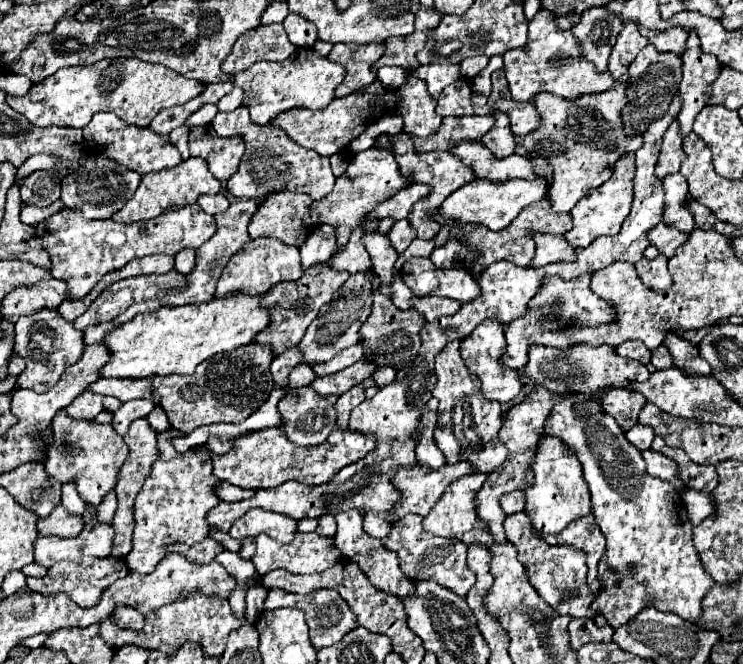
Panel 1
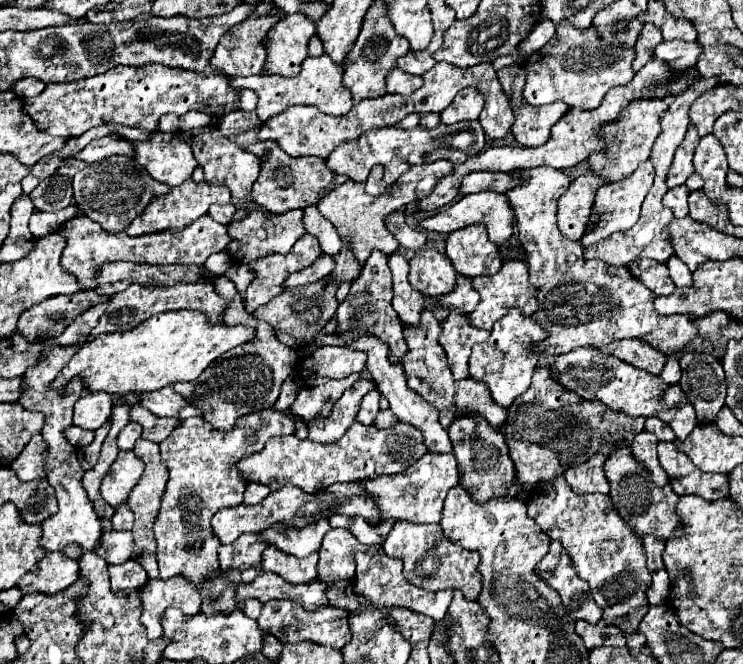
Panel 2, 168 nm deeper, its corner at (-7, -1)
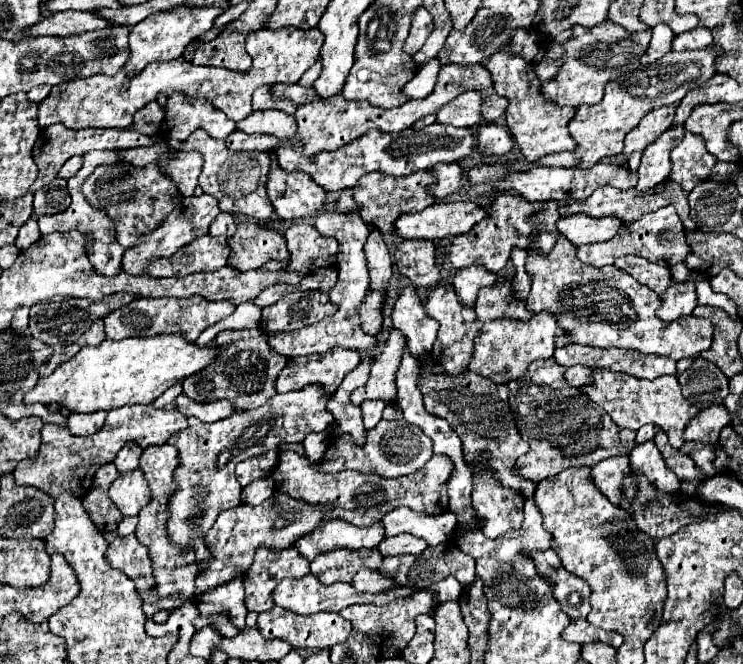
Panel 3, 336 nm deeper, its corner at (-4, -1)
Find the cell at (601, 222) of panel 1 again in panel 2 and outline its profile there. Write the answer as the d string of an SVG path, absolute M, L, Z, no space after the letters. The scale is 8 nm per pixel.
M642 162L628 178L614 182L614 184L604 184L602 188L598 188L594 206L592 206L592 214L590 214L590 220L588 220L588 226L586 226L586 232L580 240L580 244L584 248L588 248L588 246L596 244L598 240L608 238L614 232L630 230L632 224L638 222L638 218L640 218L640 206L652 186L652 182L654 182L654 166L650 162Z

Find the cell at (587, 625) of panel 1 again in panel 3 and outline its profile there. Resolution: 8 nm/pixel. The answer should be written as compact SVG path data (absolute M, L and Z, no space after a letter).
M575 620L563 630L563 640L575 642L575 644L589 644L589 642L607 642L613 648L619 648L623 642L623 636L617 632L605 632L595 626L591 626L587 620Z

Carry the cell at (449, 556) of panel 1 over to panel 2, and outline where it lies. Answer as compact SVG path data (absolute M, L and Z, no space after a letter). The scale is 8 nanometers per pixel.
M398 522L388 532L386 542L382 544L384 552L388 556L400 558L404 562L404 576L408 582L412 582L418 588L424 590L446 590L446 588L458 588L466 596L466 600L476 600L482 588L482 576L478 572L480 556L478 552L470 552L462 546L452 544L442 536L442 528L438 524L406 524Z

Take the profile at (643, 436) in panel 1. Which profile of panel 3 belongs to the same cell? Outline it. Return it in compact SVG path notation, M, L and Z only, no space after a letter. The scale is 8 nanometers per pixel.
M653 442L639 444L631 450L631 468L633 472L643 472L655 488L663 492L677 492L681 486L679 478L663 464L663 458Z

